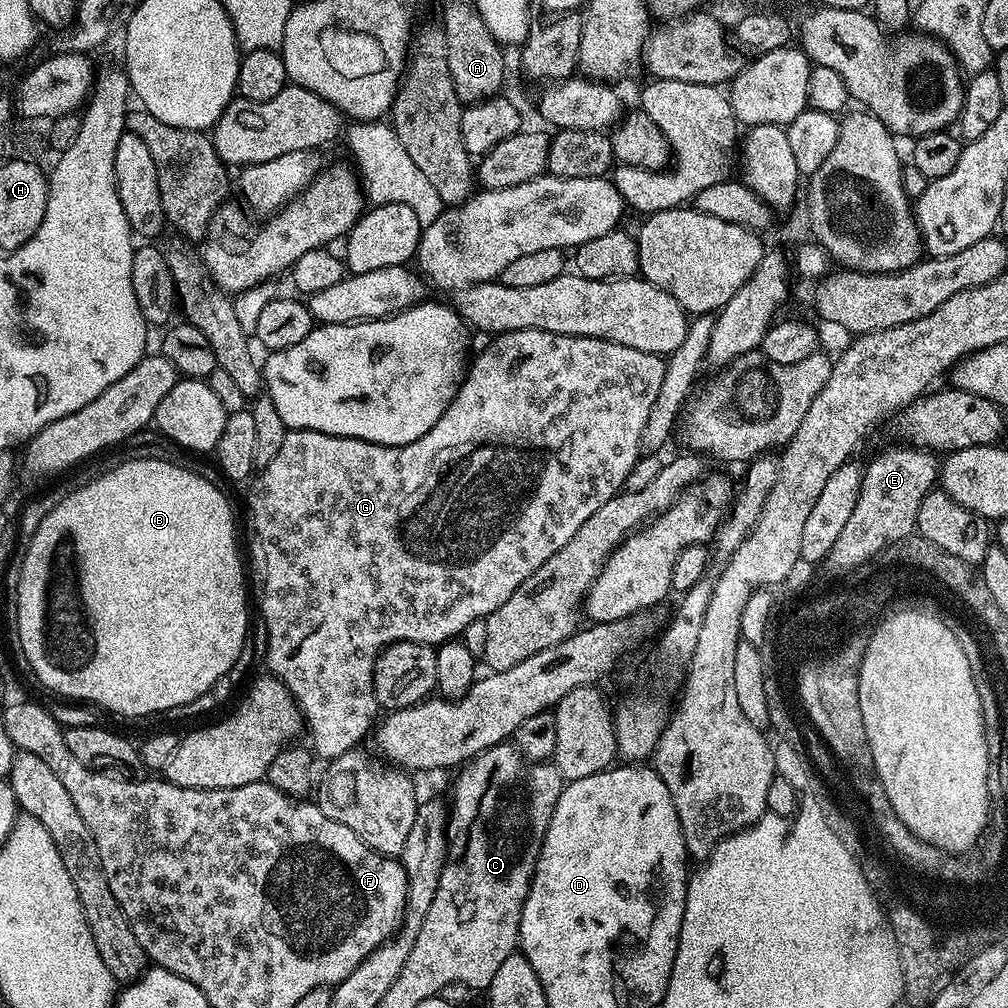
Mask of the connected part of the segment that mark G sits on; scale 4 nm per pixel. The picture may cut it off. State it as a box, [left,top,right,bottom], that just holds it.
[248,328,666,762]

